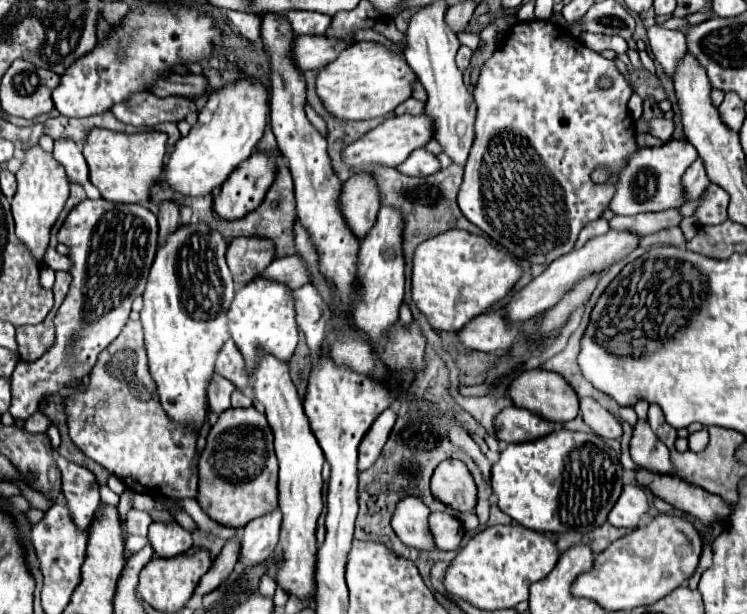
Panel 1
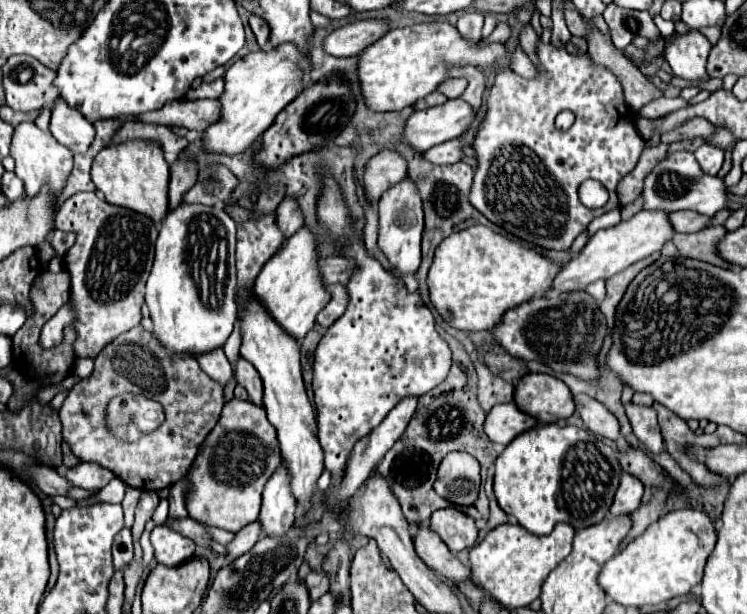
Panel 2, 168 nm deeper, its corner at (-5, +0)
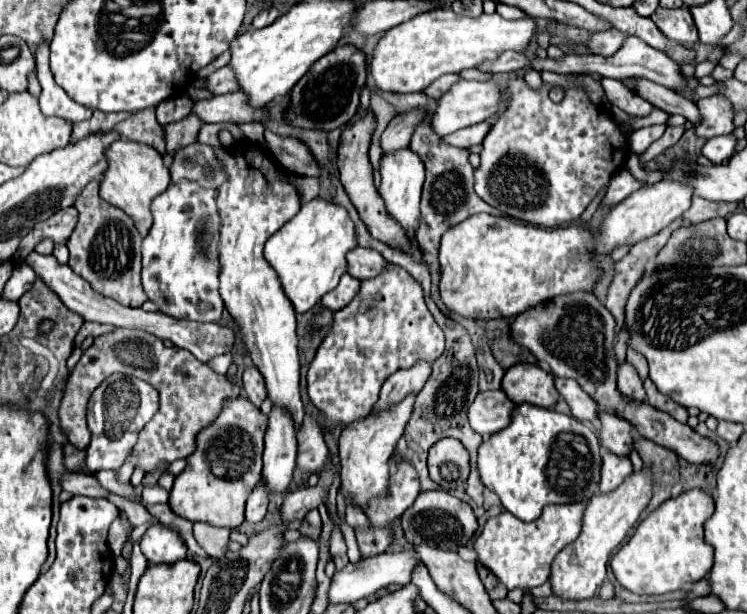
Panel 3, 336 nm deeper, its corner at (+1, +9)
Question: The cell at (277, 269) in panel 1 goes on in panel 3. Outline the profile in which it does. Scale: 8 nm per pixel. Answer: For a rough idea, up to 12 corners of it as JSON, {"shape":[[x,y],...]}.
{"shape":[[374,249],[348,253],[348,273],[360,281],[380,275],[388,261]]}

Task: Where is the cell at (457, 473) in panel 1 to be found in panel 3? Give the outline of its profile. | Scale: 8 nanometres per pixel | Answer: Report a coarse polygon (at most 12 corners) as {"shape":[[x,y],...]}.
{"shape":[[452,437],[428,453],[432,481],[462,487],[470,473],[468,451]]}

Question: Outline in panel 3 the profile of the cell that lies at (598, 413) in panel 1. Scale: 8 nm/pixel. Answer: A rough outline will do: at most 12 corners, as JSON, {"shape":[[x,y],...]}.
{"shape":[[554,379],[572,415],[598,427],[598,403],[572,379]]}

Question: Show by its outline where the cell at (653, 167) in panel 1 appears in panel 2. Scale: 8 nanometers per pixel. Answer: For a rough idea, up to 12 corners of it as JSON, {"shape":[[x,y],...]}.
{"shape":[[688,150],[656,162],[642,188],[646,210],[726,208],[724,182]]}

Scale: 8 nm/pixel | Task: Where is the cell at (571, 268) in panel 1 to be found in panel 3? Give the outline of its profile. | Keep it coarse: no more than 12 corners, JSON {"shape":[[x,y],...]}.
{"shape":[[658,181],[604,219],[596,253],[656,235],[690,207],[692,185]]}

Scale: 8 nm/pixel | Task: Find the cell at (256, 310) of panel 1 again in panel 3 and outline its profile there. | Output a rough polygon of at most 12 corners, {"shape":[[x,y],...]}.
{"shape":[[316,197],[264,257],[296,313],[346,273],[348,211]]}

